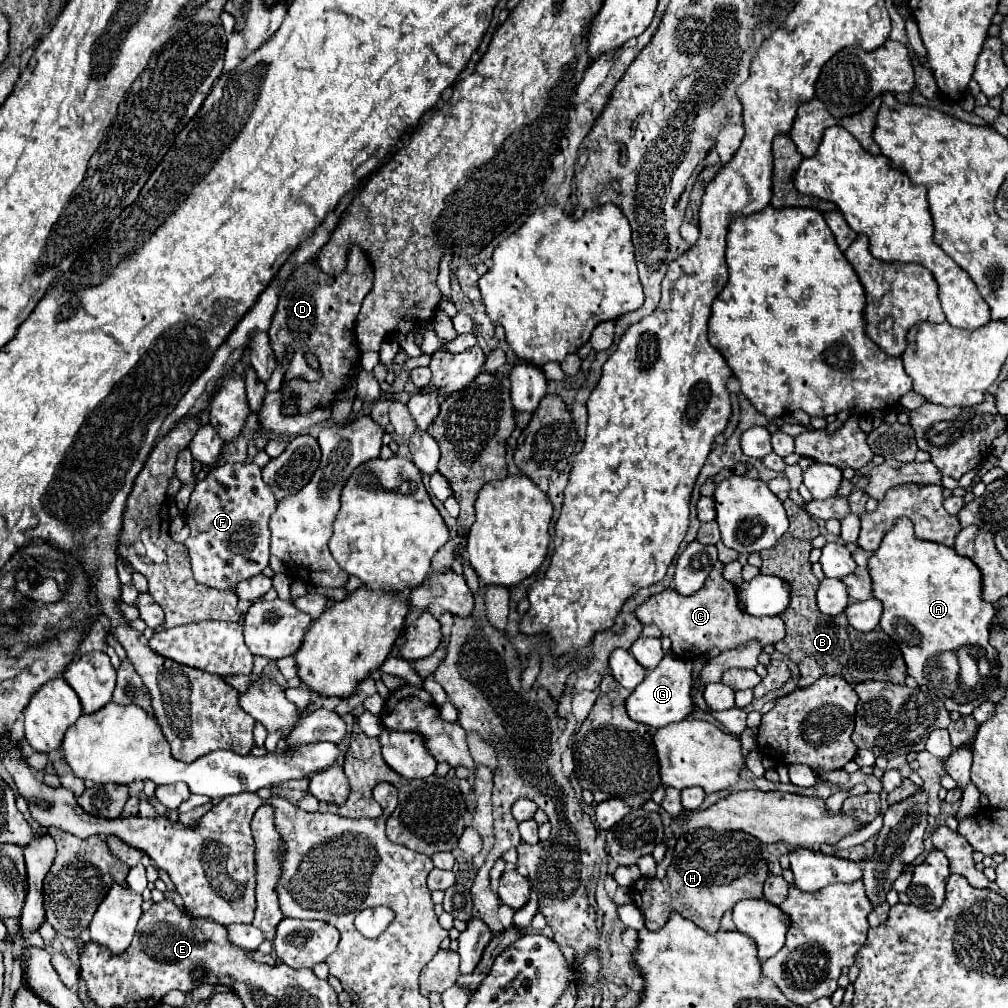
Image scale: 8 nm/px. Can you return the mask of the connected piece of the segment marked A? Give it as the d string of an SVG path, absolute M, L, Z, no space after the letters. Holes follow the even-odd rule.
M904 518L898 520L896 528L884 536L880 548L870 558L868 568L874 582L874 596L884 604L880 626L884 632L888 632L888 636L892 636L892 640L896 640L896 644L900 644L908 674L914 676L920 686L928 686L936 696L940 696L950 712L956 710L962 716L972 714L974 708L986 702L994 690L993 678L998 676L1000 667L992 668L989 684L976 684L970 688L970 692L966 692L956 680L954 688L950 690L942 678L938 654L958 650L960 646L976 646L980 652L984 652L984 656L988 656L990 664L998 662L998 650L988 642L990 622L996 610L982 598L982 574L978 566L972 560L956 554L954 548L918 540L914 536L912 522ZM912 630L918 634L916 644L912 642Z

